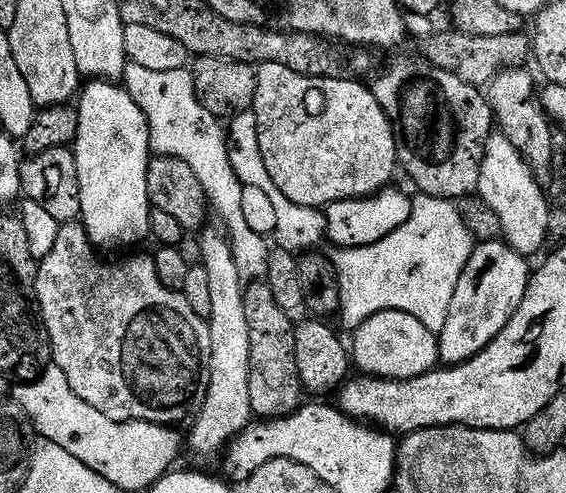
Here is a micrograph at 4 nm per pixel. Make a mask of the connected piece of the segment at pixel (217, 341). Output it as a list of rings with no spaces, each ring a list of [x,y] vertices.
[[[203,229],[200,234],[200,262],[208,272],[208,285],[212,296],[212,312],[208,319],[212,336],[212,372],[204,408],[189,427],[191,430],[190,438],[188,434],[188,446],[198,454],[221,455],[252,421],[248,396],[252,340],[248,336],[248,316],[244,312],[244,280],[236,268],[230,239],[221,229],[210,229]]]

